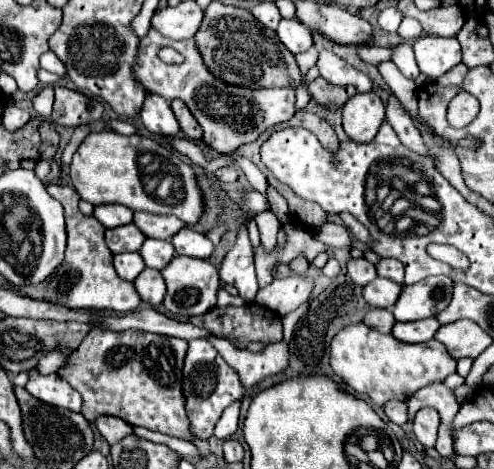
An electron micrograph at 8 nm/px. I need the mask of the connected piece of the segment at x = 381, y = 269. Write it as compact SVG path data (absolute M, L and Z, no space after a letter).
M381 259L381 263L377 263L377 273L379 277L391 279L395 283L399 283L401 287L405 287L405 269L397 259Z

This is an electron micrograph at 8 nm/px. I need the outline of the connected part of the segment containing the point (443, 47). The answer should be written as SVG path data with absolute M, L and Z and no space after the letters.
M419 37L413 43L413 49L421 73L431 79L439 79L451 67L461 63L461 45L455 37Z

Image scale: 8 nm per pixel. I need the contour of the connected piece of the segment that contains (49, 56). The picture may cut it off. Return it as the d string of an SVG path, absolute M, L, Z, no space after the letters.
M47 51L41 55L41 67L51 73L65 75L65 65L61 63L61 59L57 59L57 55L53 55L53 51Z

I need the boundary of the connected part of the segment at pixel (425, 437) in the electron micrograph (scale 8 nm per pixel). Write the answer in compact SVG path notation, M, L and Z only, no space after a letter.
M423 407L417 411L413 421L413 433L415 437L425 445L433 447L437 441L437 429L439 429L439 413L431 407Z

